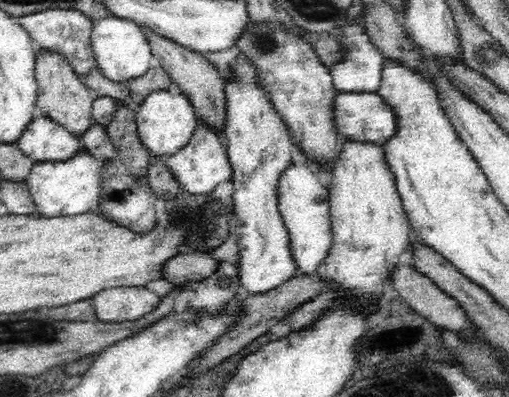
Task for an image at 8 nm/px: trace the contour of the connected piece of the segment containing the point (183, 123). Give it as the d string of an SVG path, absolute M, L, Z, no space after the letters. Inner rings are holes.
M168 89L154 90L135 108L140 141L152 155L169 156L181 149L199 123L192 102L188 100L187 94L181 92L173 95Z

